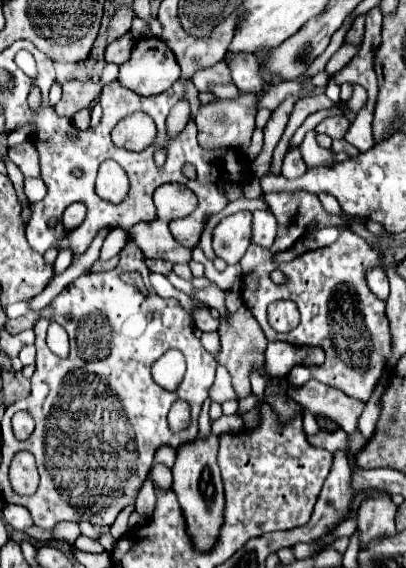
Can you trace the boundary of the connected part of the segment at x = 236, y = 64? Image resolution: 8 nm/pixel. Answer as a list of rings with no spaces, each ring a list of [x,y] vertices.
[[[237,55],[231,59],[231,77],[233,83],[241,91],[260,91],[263,87],[262,79],[259,79],[259,65],[253,55]]]

